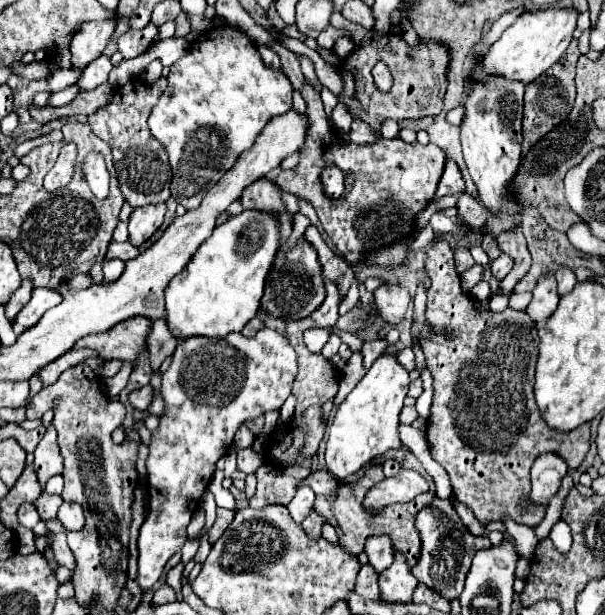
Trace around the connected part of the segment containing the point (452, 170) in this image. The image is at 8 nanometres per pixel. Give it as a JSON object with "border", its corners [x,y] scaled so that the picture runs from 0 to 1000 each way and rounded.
{"border":[[[739,259],[736,262],[736,278],[732,278],[729,294],[722,301],[719,320],[726,324],[732,317],[745,317],[745,314],[755,314],[755,311],[765,311],[765,307],[769,307],[769,298],[765,298],[759,272],[749,265],[749,259]]]}

